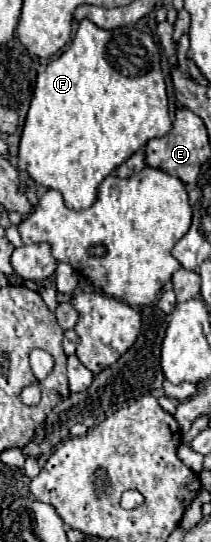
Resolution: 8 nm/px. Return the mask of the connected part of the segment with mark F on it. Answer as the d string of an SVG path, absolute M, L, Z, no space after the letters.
M83 19L73 41L63 49L63 55L49 61L47 69L37 77L31 107L23 125L19 165L35 183L59 191L67 207L87 209L97 201L99 185L109 173L113 173L135 151L143 149L151 139L163 137L169 131L171 119L167 109L165 79L161 73L159 49L153 37L137 31L135 27L105 31L89 19Z

